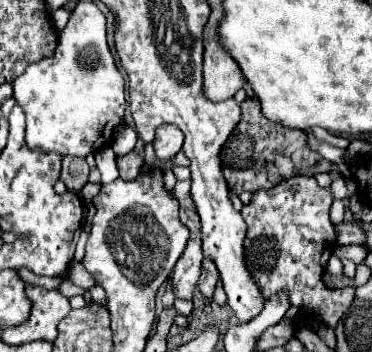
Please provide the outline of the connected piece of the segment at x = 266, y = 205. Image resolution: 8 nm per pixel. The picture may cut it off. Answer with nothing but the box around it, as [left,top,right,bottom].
[241,175,355,327]

